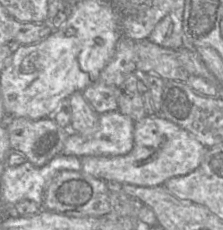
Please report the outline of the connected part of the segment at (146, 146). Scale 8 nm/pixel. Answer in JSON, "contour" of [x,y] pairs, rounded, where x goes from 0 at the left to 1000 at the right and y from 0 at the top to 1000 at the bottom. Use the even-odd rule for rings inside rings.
{"contour":[[[650,500],[605,535],[596,648],[543,678],[381,678],[368,743],[480,796],[534,791],[632,813],[735,809],[767,774],[870,743],[901,709],[924,639],[839,565],[713,500]]]}

